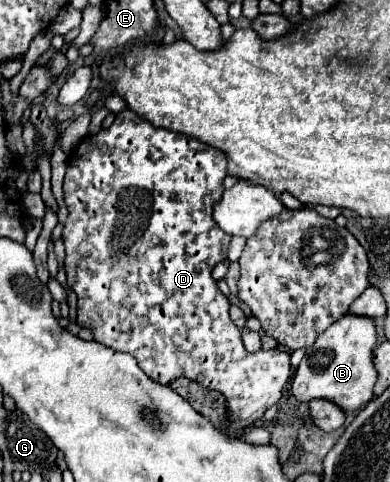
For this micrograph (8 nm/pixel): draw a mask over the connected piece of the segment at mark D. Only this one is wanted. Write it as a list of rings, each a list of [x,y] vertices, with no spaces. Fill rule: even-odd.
[[[126,109],[120,111],[114,119],[114,123],[108,129],[102,129],[96,135],[88,135],[86,139],[82,139],[82,143],[72,151],[70,159],[68,159],[68,171],[64,177],[64,203],[68,207],[68,221],[64,225],[62,231],[62,241],[66,247],[66,279],[68,279],[68,287],[72,287],[72,291],[78,297],[78,317],[76,323],[92,329],[94,331],[94,339],[106,347],[112,347],[114,351],[124,351],[130,353],[140,369],[156,383],[168,385],[172,379],[176,377],[188,377],[196,383],[200,383],[202,387],[208,389],[216,389],[220,391],[226,401],[228,401],[228,417],[232,421],[232,425],[236,429],[240,429],[240,433],[246,427],[252,427],[256,419],[260,419],[264,415],[264,411],[270,405],[276,405],[282,397],[282,389],[288,383],[290,375],[292,375],[292,365],[290,365],[290,355],[286,351],[274,349],[274,351],[258,351],[258,353],[248,353],[244,349],[242,343],[242,331],[234,325],[234,321],[230,319],[230,301],[226,295],[222,295],[222,291],[218,289],[216,281],[212,279],[212,269],[224,261],[228,257],[228,243],[232,239],[232,235],[228,235],[226,231],[222,231],[216,221],[214,221],[214,207],[220,203],[222,193],[224,193],[224,177],[228,175],[228,159],[220,149],[214,149],[194,137],[186,137],[182,133],[174,133],[168,129],[160,129],[154,127],[152,123],[148,123],[146,119],[138,117],[134,111]],[[112,279],[124,279],[130,285],[130,295],[120,303],[114,305],[108,301],[108,285]]]

